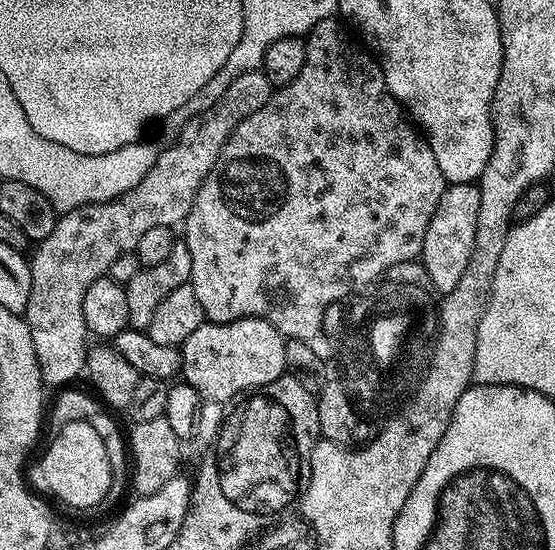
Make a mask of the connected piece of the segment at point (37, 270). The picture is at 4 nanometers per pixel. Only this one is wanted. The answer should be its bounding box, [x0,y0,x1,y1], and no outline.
[25,69,272,387]

